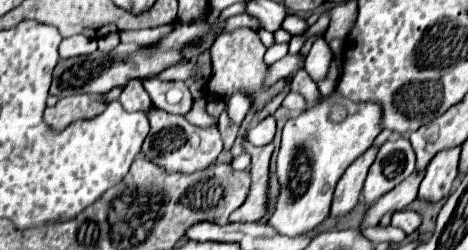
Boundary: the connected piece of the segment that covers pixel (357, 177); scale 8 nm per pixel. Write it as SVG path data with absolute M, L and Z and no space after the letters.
M379 146L367 148L367 150L343 172L343 176L339 178L335 196L333 196L331 216L341 216L341 214L347 214L347 212L353 210L353 206L355 206L357 200L359 200L359 194L361 194L363 182L365 182L365 178L367 178L367 172L369 172L375 156L377 156L377 150L379 150Z

